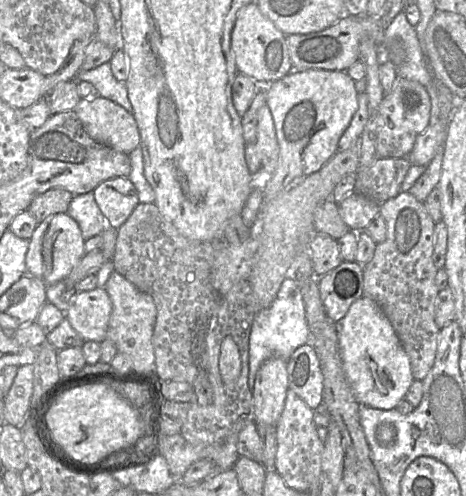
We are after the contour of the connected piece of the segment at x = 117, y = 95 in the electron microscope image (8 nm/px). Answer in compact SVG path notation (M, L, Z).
M109 62L91 70L80 70L76 76L75 79L78 82L90 82L98 90L99 96L117 103L130 113L133 112L127 86L124 82L120 82L114 77Z

